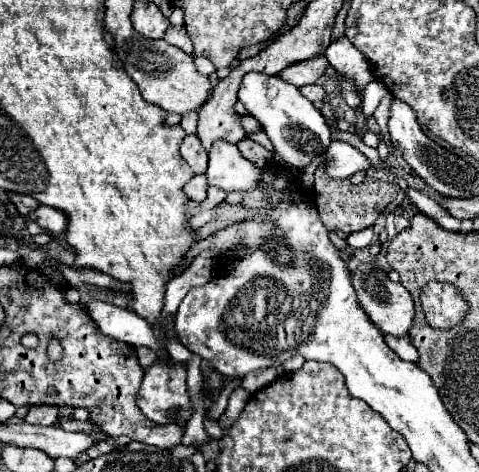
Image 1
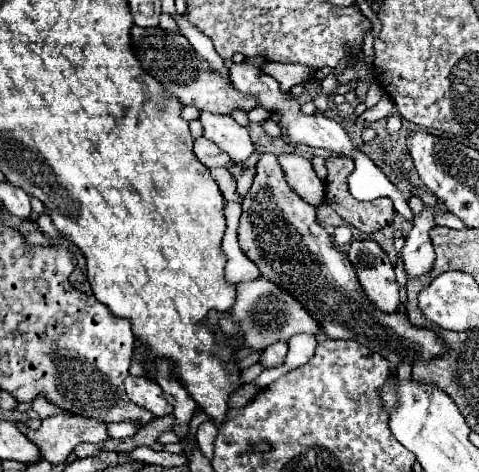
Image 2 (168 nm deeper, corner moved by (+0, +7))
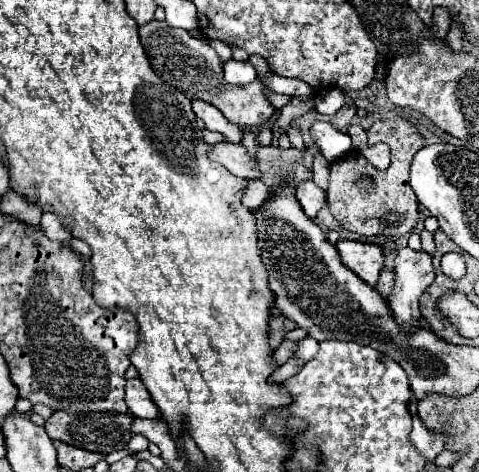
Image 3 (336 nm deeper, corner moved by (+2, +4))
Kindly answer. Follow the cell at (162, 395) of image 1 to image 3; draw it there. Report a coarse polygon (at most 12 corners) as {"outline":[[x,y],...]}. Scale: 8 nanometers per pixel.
{"outline":[[138,377],[128,379],[126,399],[134,417],[156,419],[158,407]]}

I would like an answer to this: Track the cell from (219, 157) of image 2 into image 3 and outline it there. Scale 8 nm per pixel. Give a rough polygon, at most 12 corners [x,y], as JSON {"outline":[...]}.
{"outline":[[242,143],[214,145],[210,159],[232,175],[260,179],[256,159]]}

